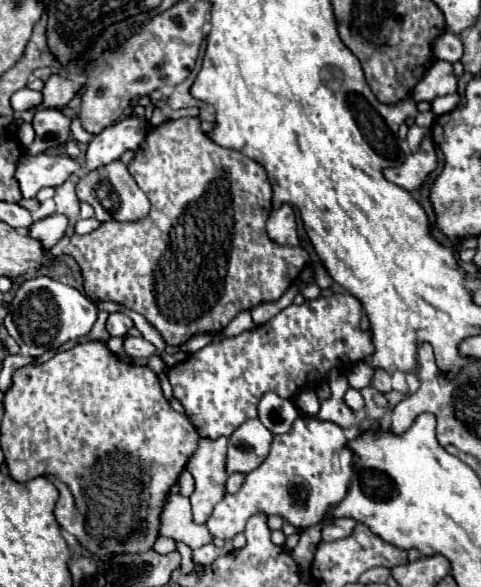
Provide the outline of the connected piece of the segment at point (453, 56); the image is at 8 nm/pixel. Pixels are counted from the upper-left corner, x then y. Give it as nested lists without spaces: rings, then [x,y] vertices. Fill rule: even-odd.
[[[443,33],[433,41],[433,59],[443,59],[449,63],[459,61],[463,55],[463,43],[453,33]]]

